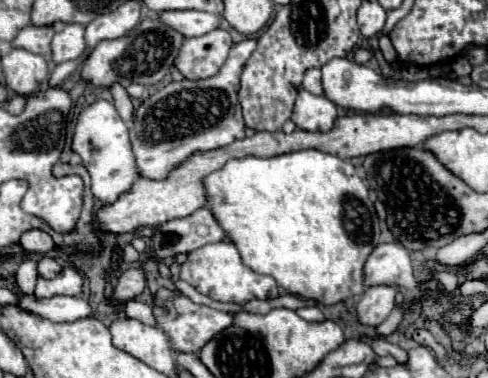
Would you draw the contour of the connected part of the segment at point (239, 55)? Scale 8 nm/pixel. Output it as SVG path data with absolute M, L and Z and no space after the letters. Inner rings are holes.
M254 38L234 44L224 68L220 68L216 76L206 80L170 82L142 102L142 106L136 110L134 126L130 130L130 136L136 138L132 140L132 148L136 154L140 176L162 180L170 174L172 168L176 168L194 152L222 148L232 144L234 140L244 138L246 124L238 102L240 72L244 68L244 62L256 50L256 44L258 40Z

